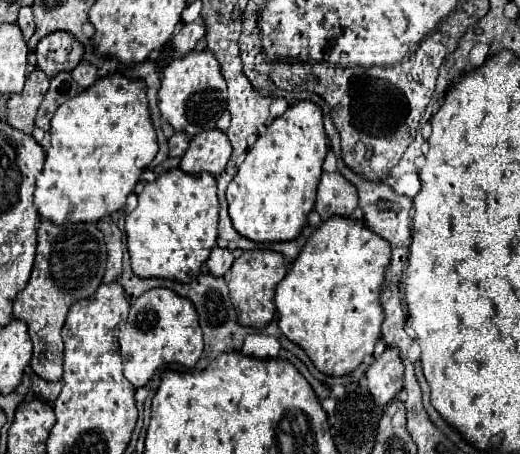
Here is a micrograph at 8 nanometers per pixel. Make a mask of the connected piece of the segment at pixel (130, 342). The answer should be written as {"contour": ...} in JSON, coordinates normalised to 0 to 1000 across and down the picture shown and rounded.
{"contour":[[[294,637],[252,667],[248,703],[229,729],[229,773],[240,800],[240,830],[260,857],[279,852],[306,804],[344,800],[371,808],[390,778],[390,733],[367,663],[337,650],[325,637]]]}

